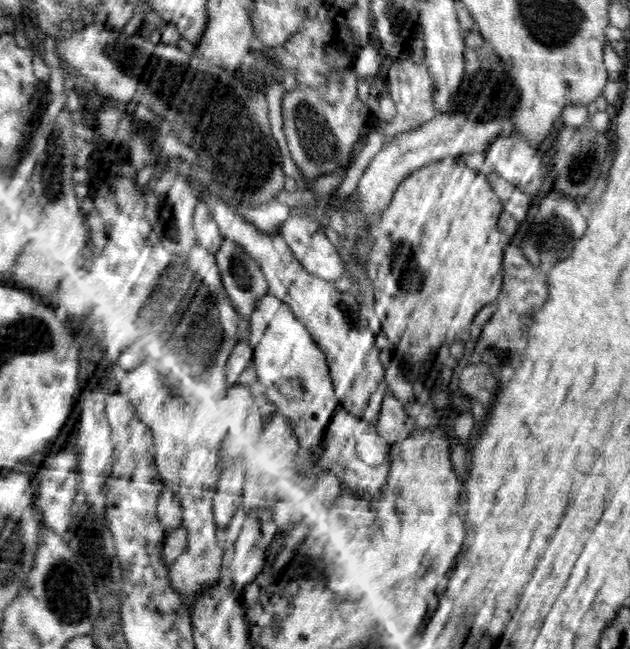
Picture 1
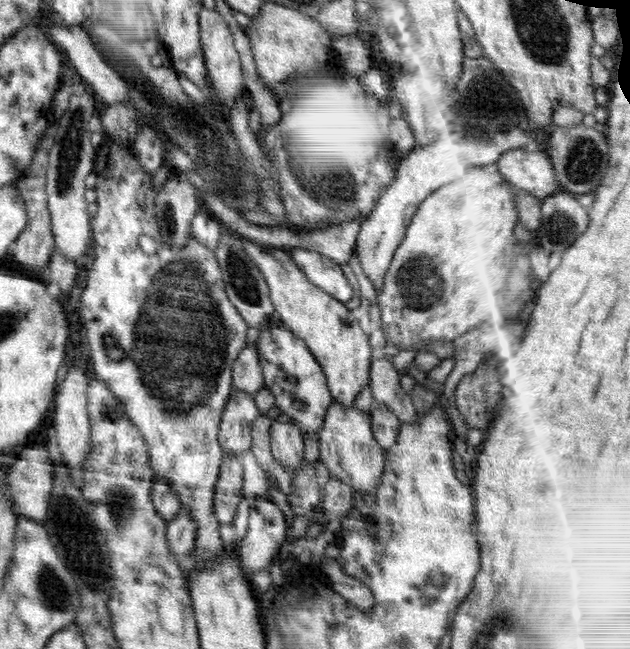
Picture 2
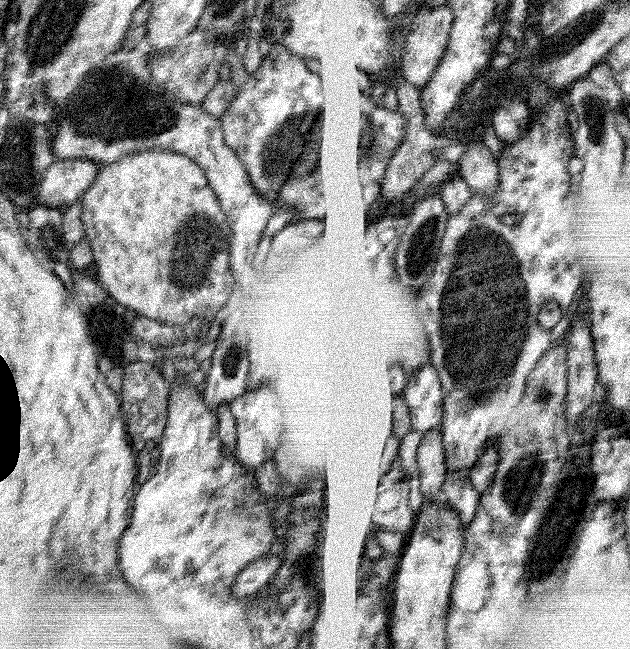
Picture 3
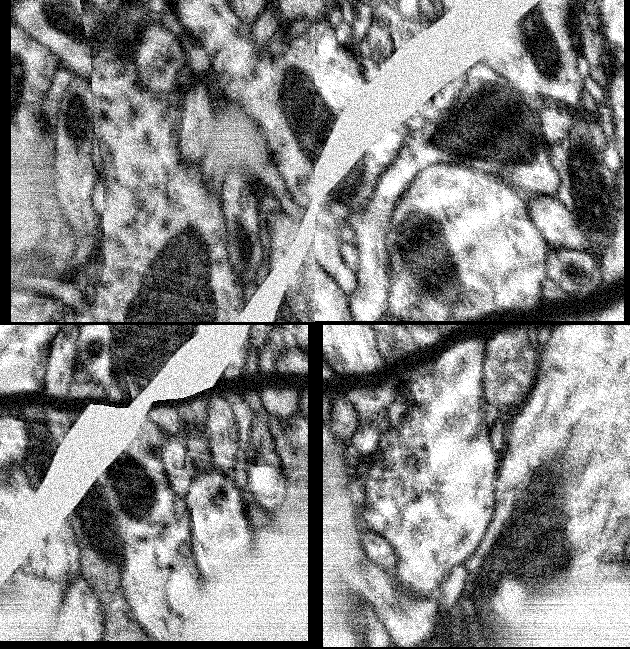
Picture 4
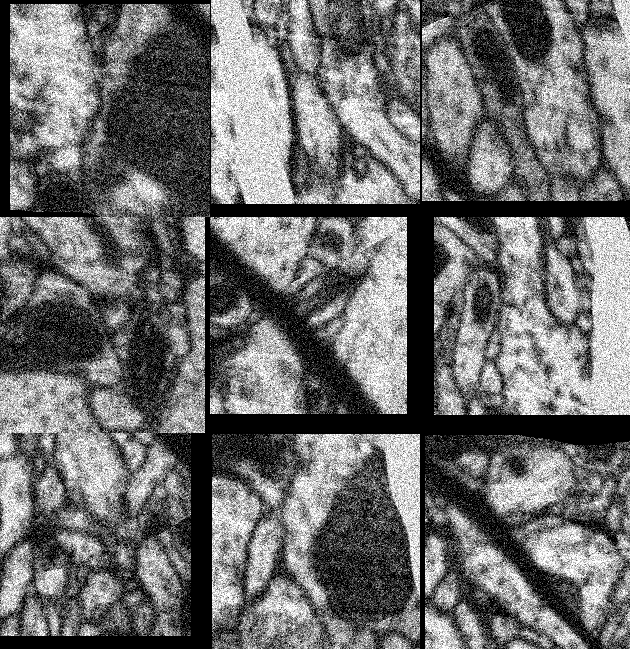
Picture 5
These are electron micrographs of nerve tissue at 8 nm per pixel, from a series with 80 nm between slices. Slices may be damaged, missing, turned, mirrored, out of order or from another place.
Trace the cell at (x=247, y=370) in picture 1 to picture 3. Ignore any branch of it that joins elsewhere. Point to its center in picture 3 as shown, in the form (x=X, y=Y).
(x=413, y=353)

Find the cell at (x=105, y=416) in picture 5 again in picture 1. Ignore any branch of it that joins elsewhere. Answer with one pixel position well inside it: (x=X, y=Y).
(x=518, y=164)

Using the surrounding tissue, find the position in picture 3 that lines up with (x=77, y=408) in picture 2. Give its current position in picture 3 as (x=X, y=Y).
(x=570, y=385)

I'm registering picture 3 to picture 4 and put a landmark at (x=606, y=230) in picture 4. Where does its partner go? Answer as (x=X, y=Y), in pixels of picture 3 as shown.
(x=6, y=186)

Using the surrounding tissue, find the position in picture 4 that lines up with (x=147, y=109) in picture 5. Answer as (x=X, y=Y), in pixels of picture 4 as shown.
(x=525, y=518)

